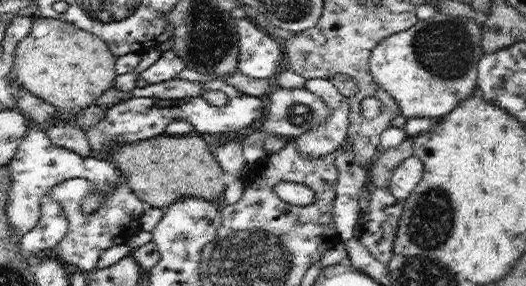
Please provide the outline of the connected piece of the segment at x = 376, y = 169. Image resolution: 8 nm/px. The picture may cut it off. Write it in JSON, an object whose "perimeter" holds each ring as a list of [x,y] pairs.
{"perimeter":[[[408,137],[400,146],[381,150],[368,168],[370,186],[374,188],[387,188],[390,184],[392,173],[400,163],[412,156],[413,139]]]}

